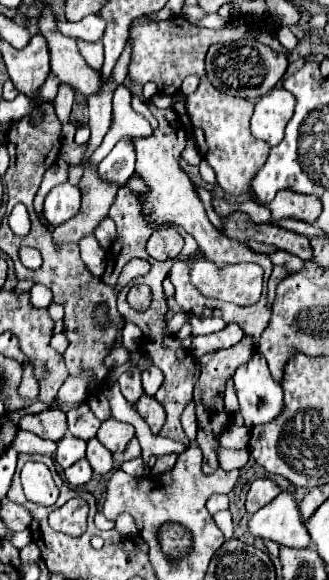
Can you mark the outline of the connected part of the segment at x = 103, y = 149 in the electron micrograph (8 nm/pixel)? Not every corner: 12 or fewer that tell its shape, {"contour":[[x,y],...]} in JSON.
{"contour":[[113,90],[113,118],[101,146],[83,164],[69,165],[68,182],[79,184],[121,138],[149,136],[149,122],[133,112],[131,92]]}

